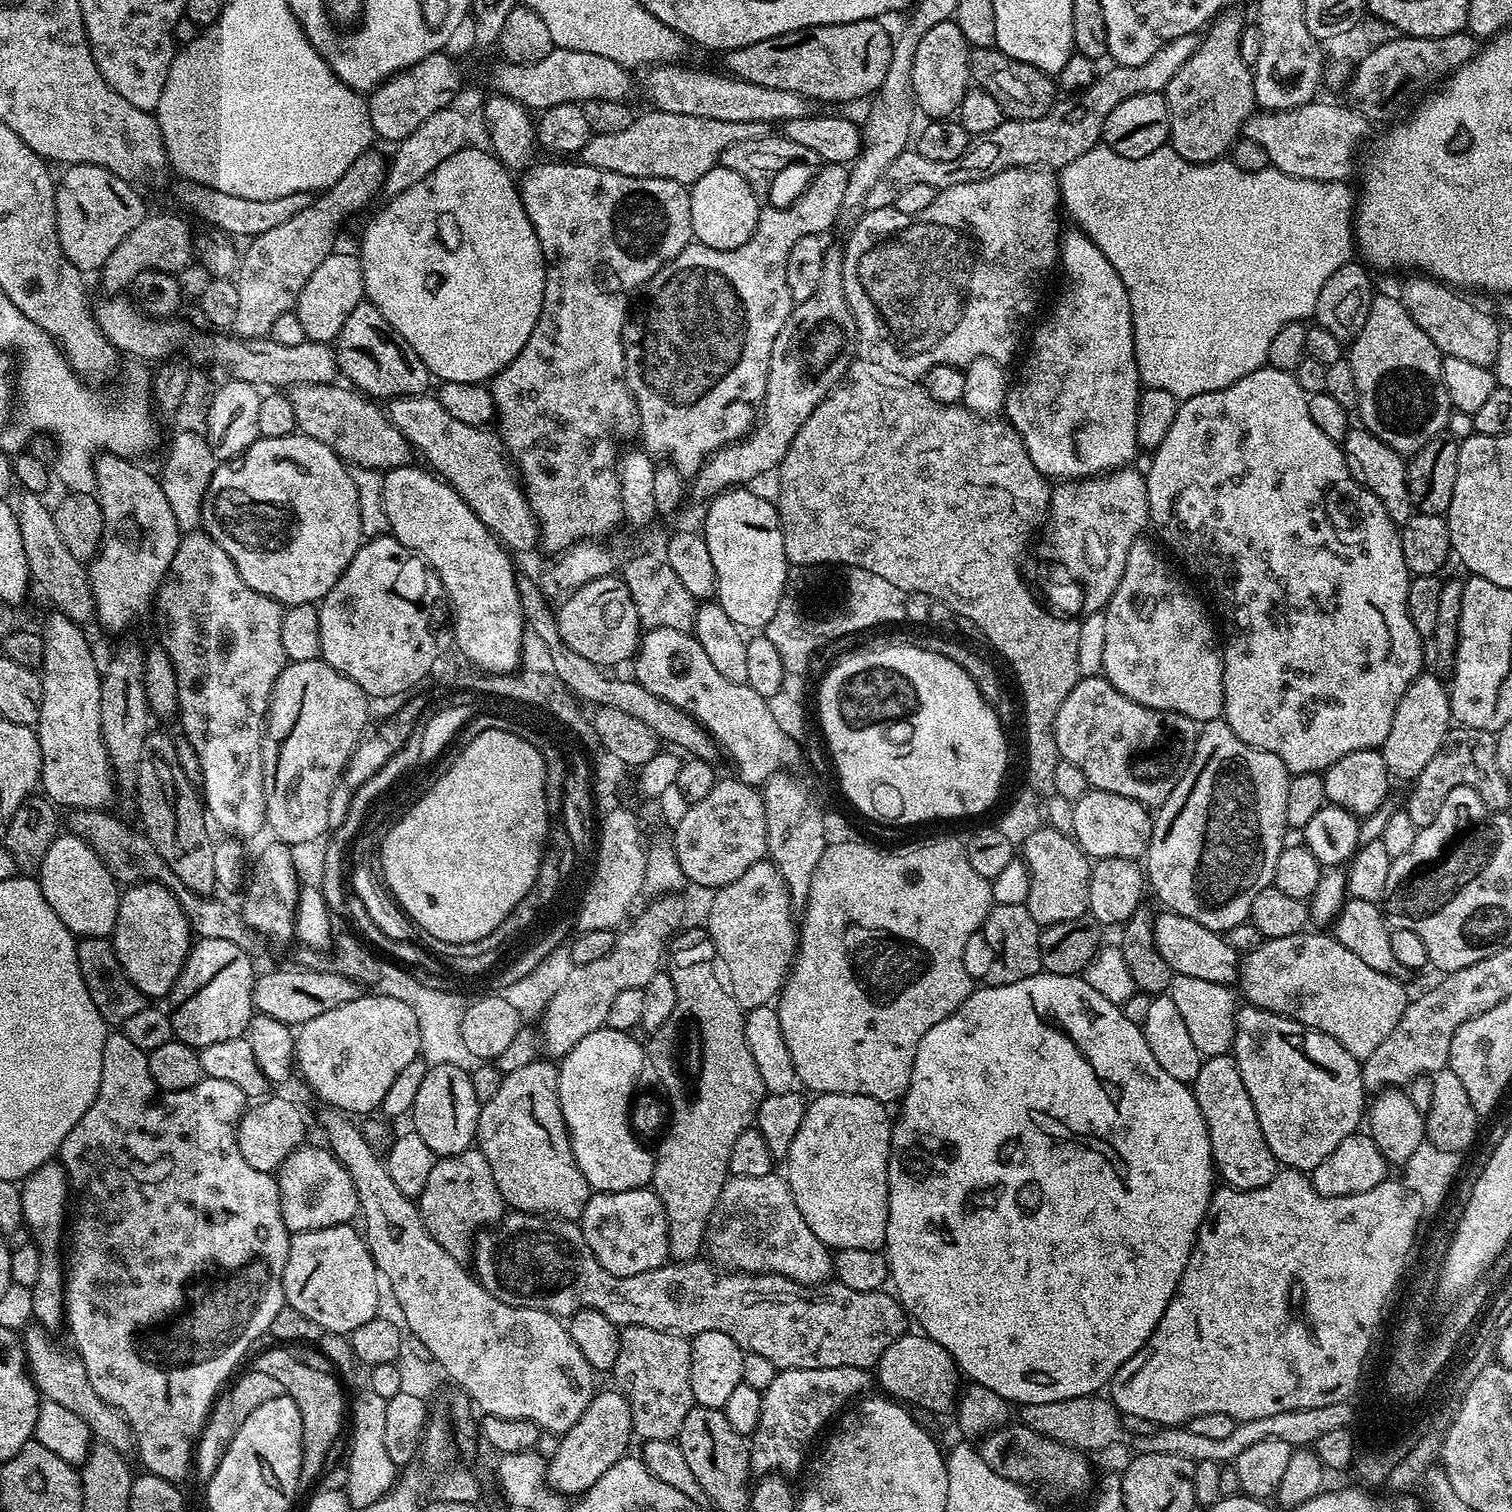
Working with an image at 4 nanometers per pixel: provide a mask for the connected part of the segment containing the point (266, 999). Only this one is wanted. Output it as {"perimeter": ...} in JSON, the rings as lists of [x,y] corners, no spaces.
{"perimeter":[[[272,968],[257,975],[252,988],[252,1003],[257,1013],[281,1020],[289,1026],[299,1026],[342,1002],[353,1000],[361,992],[361,985],[357,981],[335,970],[323,972],[320,968]]]}

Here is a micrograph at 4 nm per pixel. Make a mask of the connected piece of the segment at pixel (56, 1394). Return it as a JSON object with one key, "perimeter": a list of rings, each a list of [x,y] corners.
{"perimeter":[[[31,1326],[22,1332],[23,1351],[28,1374],[35,1384],[37,1392],[47,1403],[66,1406],[70,1414],[78,1414],[82,1422],[86,1422],[88,1429],[99,1443],[118,1450],[121,1454],[133,1451],[134,1441],[130,1426],[124,1421],[124,1416],[116,1408],[110,1407],[106,1401],[90,1386],[90,1378],[86,1374],[86,1366],[79,1356],[71,1351],[63,1352],[52,1341],[53,1333],[47,1328]]]}

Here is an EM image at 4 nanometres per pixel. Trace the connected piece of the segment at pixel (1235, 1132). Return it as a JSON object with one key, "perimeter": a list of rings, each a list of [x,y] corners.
{"perimeter":[[[1231,1054],[1207,1057],[1194,1078],[1194,1091],[1208,1127],[1215,1171],[1219,1175],[1221,1172],[1229,1185],[1238,1188],[1269,1184],[1278,1171],[1278,1161],[1266,1142],[1266,1134],[1262,1134],[1254,1102],[1246,1090],[1246,1082],[1242,1082],[1236,1057]]]}

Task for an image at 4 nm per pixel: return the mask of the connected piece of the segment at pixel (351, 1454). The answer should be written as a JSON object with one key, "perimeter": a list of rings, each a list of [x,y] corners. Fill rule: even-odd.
{"perimeter":[[[363,1390],[350,1404],[350,1428],[352,1445],[348,1448],[348,1477],[342,1485],[346,1499],[353,1509],[363,1510],[370,1502],[382,1499],[398,1479],[398,1466],[390,1462],[386,1446],[382,1442],[382,1430],[386,1430],[386,1400],[371,1390]]]}

